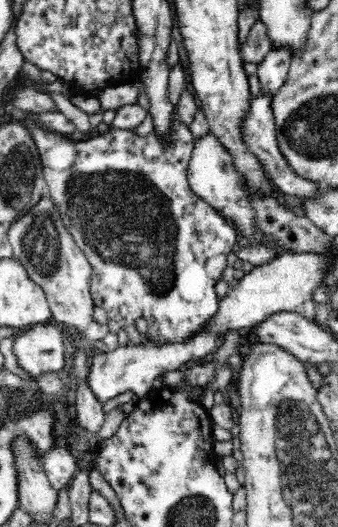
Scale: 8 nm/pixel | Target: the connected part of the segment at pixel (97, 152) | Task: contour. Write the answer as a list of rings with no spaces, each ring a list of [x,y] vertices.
[[[182,55],[181,60],[169,70],[166,97],[172,109],[168,116],[168,127],[165,130],[165,134],[159,134],[157,130],[154,130],[150,134],[147,134],[147,136],[141,136],[141,134],[137,134],[137,132],[110,127],[106,133],[96,137],[71,141],[61,137],[58,133],[51,133],[49,130],[45,130],[40,127],[38,123],[33,123],[33,121],[28,122],[33,132],[33,139],[35,139],[37,143],[39,159],[44,166],[44,177],[50,195],[55,199],[57,207],[59,207],[61,219],[63,219],[65,226],[68,227],[69,232],[75,237],[77,245],[81,247],[81,250],[85,253],[86,259],[91,265],[89,294],[95,306],[105,309],[109,319],[119,322],[122,328],[128,333],[128,337],[133,343],[138,343],[140,341],[140,333],[137,331],[137,320],[139,320],[139,318],[147,322],[147,333],[149,333],[149,337],[153,337],[155,341],[180,341],[192,335],[197,329],[200,329],[200,326],[205,321],[213,317],[218,307],[217,300],[219,300],[219,297],[217,297],[215,293],[215,284],[222,279],[223,270],[227,268],[227,265],[225,265],[227,254],[236,251],[236,247],[241,241],[237,227],[225,218],[216,208],[209,205],[207,201],[196,196],[188,184],[187,167],[192,155],[194,136],[189,125],[181,119],[179,111],[177,111],[179,93],[182,91],[183,87],[189,87],[187,86],[189,83],[187,78],[187,66],[184,61],[185,57]]]

